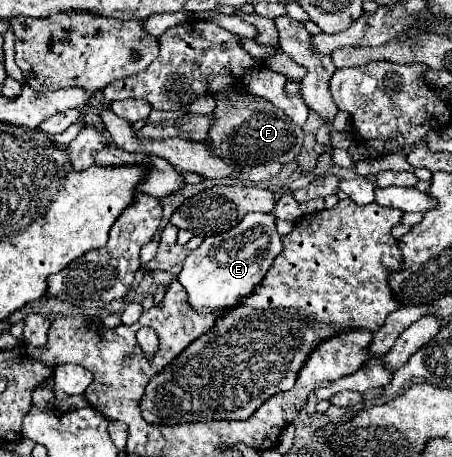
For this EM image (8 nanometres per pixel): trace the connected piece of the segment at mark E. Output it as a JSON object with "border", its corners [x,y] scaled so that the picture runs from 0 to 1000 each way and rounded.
{"border":[[[553,464],[513,503],[451,521],[442,543],[420,551],[407,569],[407,586],[394,600],[394,613],[412,630],[416,661],[429,670],[429,678],[496,678],[562,635],[619,551],[624,525],[611,512],[611,473],[602,464]]]}

